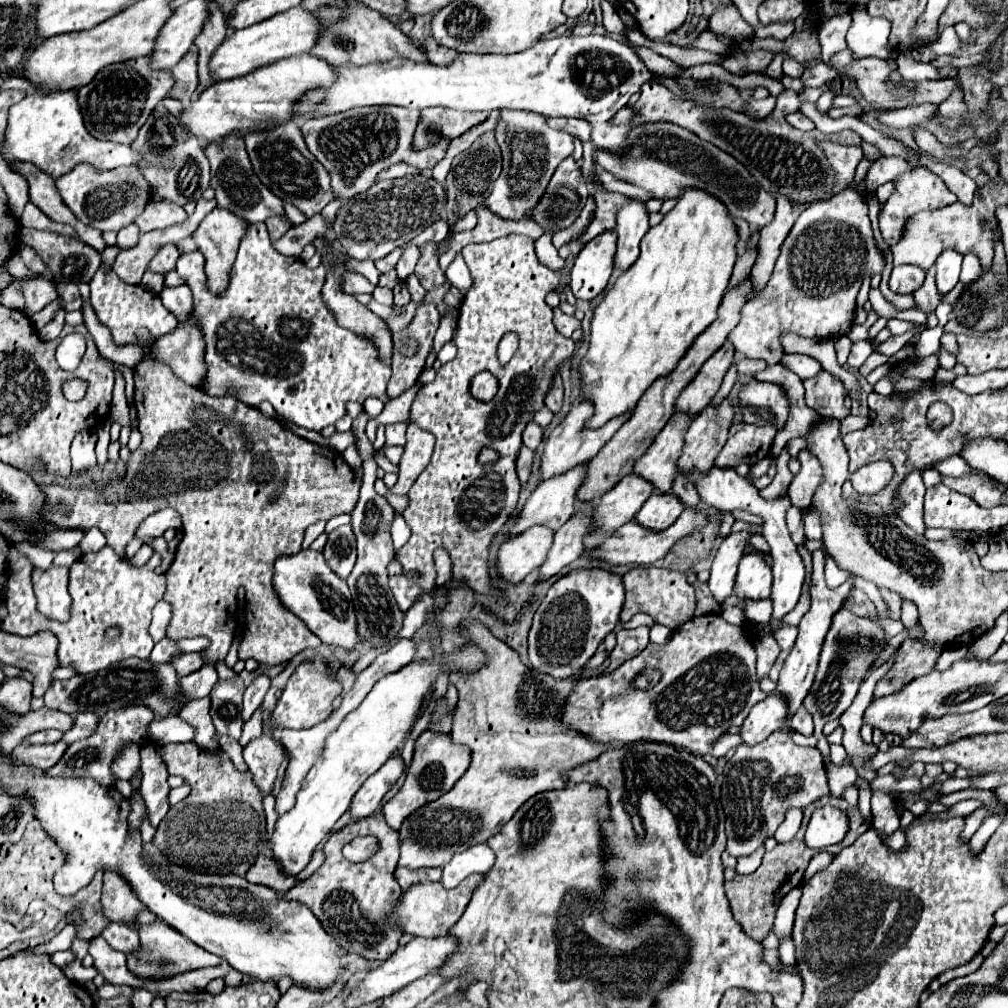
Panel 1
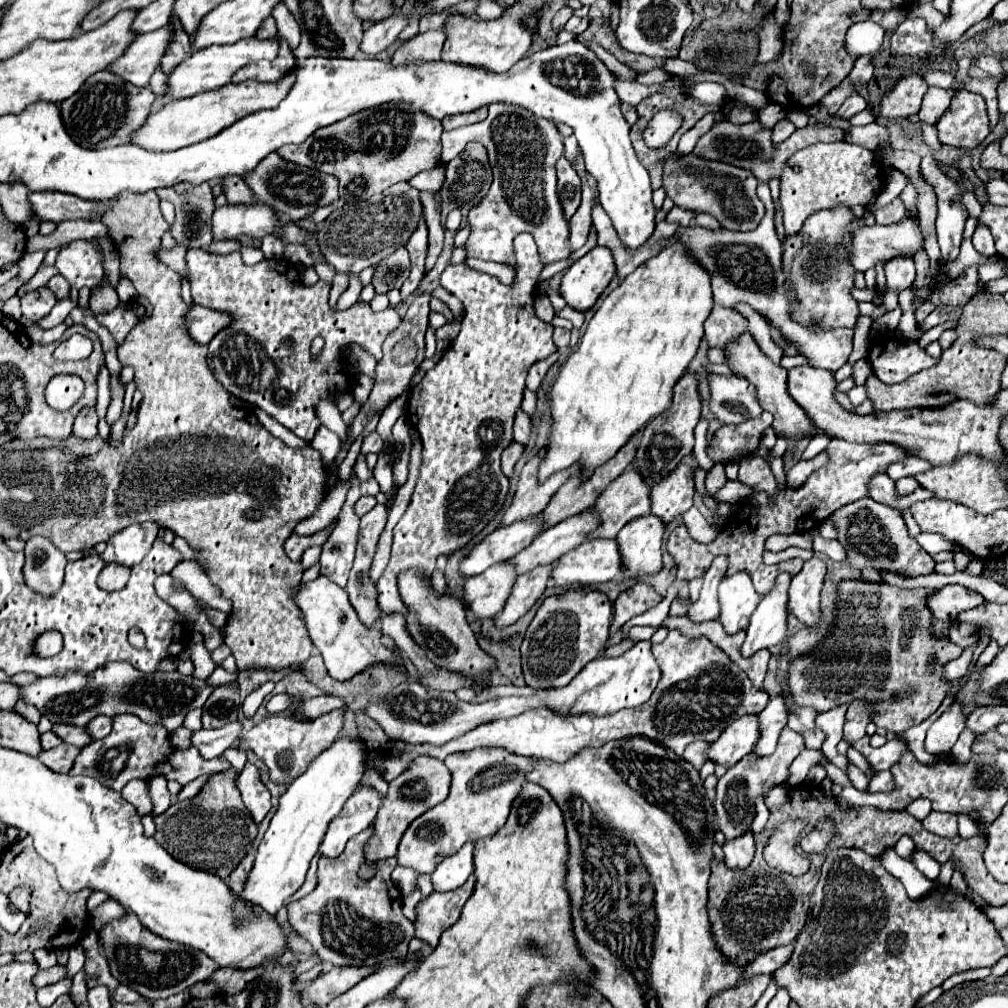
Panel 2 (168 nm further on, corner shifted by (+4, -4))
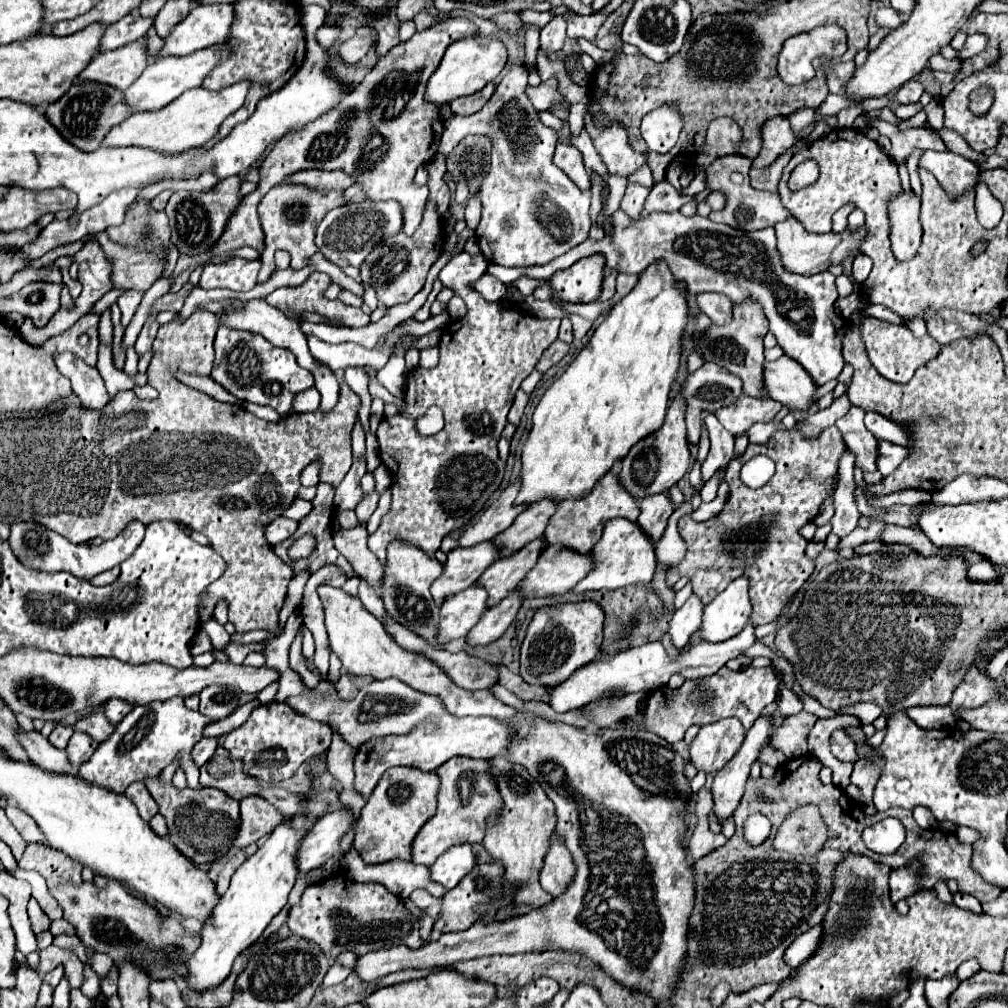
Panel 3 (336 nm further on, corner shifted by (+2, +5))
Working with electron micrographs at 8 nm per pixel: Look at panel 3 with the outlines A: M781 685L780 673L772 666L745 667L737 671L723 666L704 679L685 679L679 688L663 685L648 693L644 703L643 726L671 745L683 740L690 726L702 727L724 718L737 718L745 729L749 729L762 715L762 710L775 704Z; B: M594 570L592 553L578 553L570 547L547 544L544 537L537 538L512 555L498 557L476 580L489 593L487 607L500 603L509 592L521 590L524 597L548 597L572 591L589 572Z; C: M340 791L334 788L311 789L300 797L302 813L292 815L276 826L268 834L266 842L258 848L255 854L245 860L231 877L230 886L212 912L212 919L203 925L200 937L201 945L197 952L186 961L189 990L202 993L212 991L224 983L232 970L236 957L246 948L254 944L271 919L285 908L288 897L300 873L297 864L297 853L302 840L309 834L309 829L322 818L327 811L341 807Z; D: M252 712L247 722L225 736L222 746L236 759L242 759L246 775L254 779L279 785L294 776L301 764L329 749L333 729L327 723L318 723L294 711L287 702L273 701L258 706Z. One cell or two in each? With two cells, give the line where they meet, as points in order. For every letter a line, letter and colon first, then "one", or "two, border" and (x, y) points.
A: one
B: two, border (547, 544), (541, 551), (536, 563), (517, 585), (518, 588)
C: one
D: one

